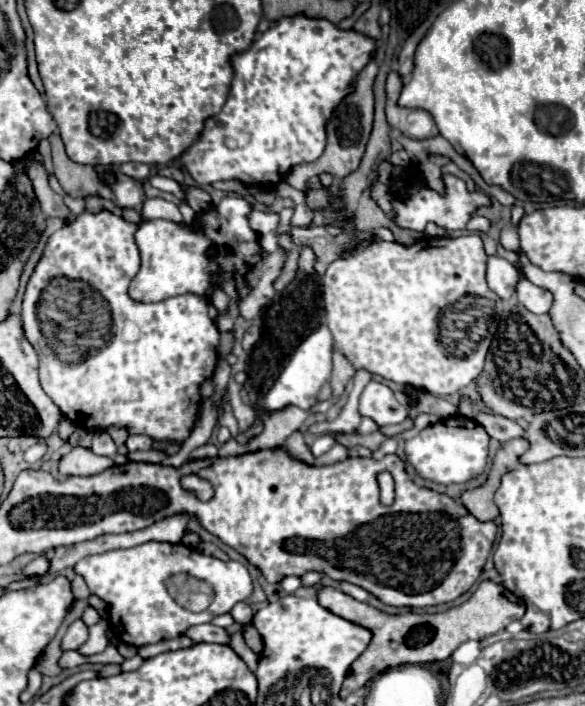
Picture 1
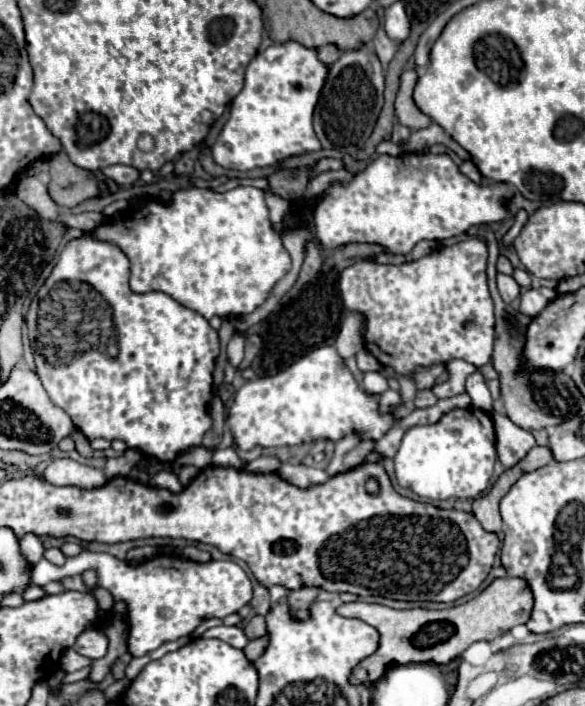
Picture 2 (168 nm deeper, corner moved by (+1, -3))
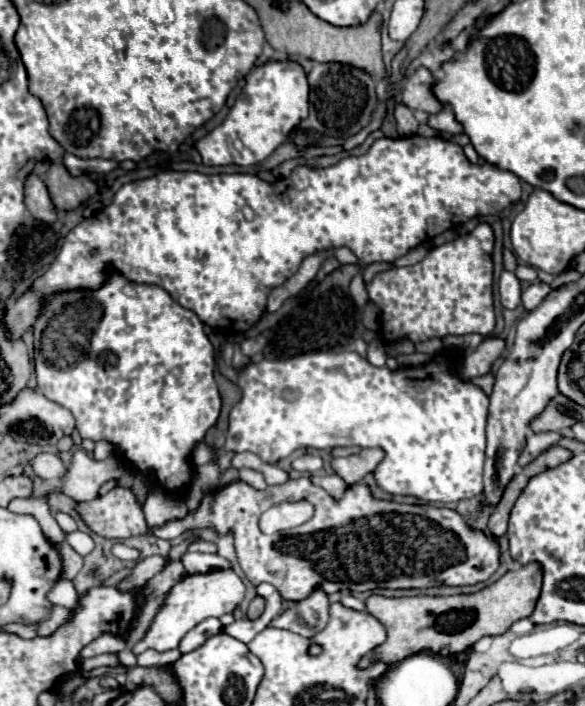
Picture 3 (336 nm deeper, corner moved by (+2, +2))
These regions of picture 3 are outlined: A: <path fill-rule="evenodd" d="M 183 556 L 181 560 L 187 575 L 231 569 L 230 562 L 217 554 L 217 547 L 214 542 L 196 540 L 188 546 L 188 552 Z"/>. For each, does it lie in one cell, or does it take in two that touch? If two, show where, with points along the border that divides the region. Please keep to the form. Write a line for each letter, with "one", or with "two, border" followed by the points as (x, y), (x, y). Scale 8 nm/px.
A: two, border (188, 552), (202, 552), (216, 553)

